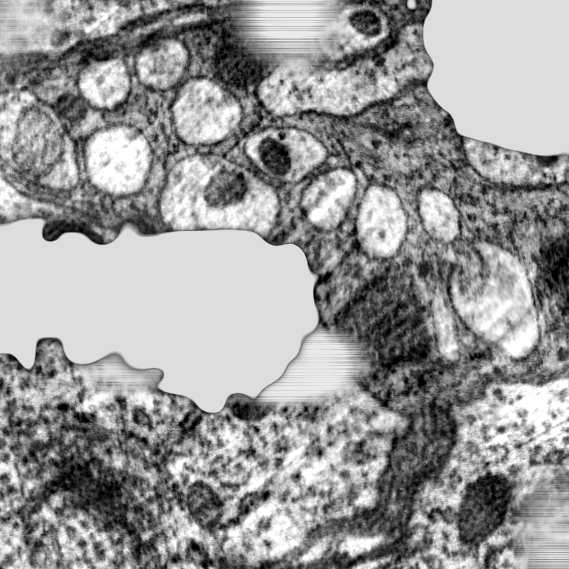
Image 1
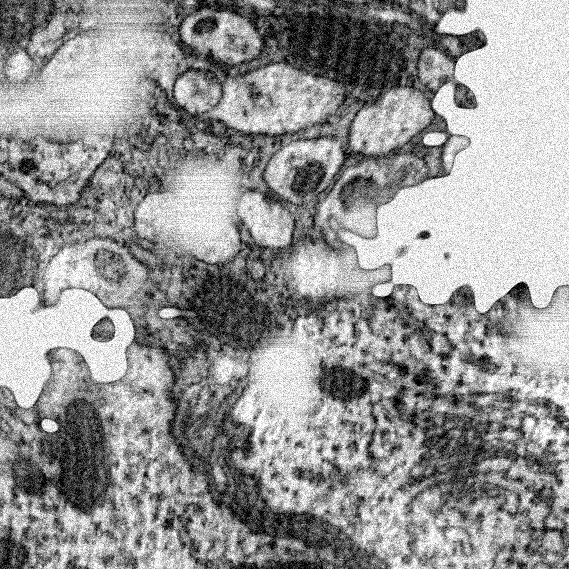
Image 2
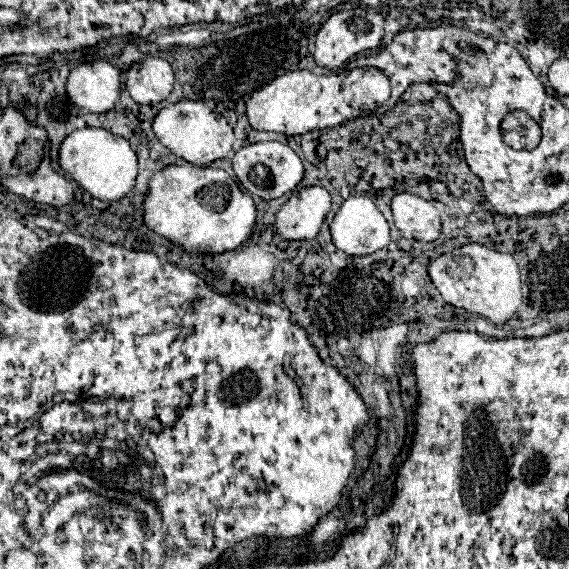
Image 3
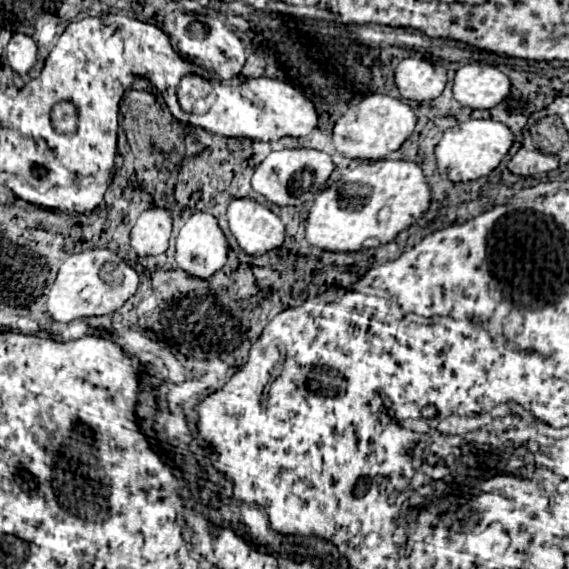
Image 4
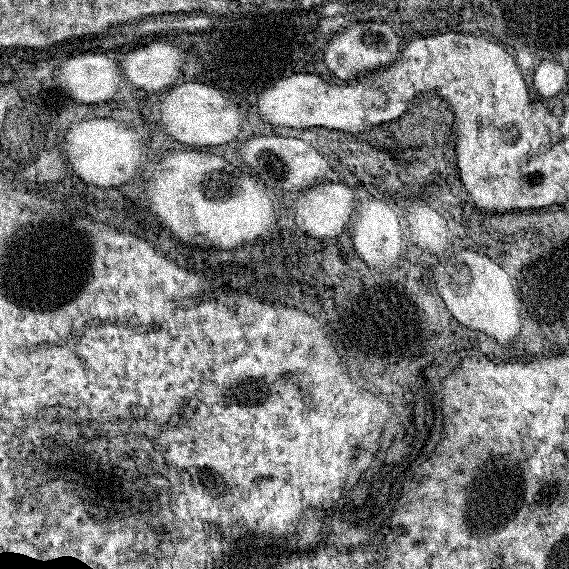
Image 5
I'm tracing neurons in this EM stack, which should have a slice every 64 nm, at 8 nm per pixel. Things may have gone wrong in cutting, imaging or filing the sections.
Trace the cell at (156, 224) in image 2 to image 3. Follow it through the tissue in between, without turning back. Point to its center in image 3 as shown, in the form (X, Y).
(416, 219)

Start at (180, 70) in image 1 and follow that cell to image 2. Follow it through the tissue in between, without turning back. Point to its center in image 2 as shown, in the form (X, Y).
(436, 69)

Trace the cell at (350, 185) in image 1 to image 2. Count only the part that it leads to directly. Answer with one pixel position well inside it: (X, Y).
(268, 223)

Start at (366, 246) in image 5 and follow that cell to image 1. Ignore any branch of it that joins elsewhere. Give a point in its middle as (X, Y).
(382, 221)

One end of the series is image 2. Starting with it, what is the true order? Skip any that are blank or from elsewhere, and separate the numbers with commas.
2, 3, 4, 5, 1

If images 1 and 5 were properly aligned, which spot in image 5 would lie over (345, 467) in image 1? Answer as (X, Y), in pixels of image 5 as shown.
(341, 461)

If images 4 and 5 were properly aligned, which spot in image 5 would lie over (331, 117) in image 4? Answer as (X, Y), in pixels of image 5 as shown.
(238, 105)

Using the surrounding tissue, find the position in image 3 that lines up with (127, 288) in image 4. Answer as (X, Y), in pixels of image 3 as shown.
(442, 280)

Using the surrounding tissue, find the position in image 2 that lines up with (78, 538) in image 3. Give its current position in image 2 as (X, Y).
(491, 520)

